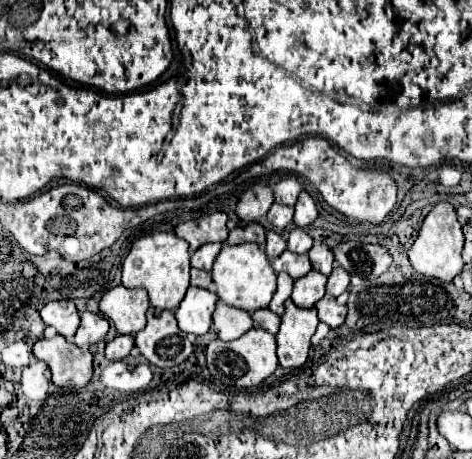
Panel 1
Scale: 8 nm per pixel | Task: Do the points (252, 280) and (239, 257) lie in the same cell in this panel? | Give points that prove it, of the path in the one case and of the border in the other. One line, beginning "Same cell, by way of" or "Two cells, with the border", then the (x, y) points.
Same cell, by way of (251, 264)

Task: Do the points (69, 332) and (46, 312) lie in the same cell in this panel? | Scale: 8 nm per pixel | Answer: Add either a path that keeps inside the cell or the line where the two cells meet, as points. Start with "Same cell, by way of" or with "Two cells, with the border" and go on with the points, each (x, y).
Same cell, by way of (61, 321)

